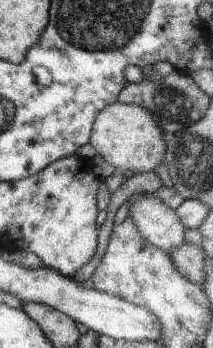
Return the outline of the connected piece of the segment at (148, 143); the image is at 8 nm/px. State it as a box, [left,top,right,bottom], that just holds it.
[90,101,166,173]

